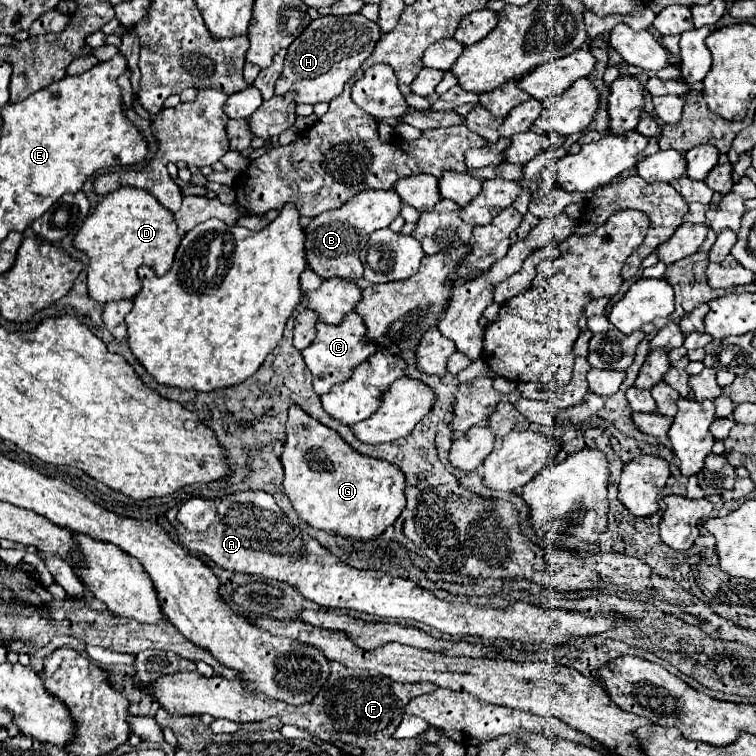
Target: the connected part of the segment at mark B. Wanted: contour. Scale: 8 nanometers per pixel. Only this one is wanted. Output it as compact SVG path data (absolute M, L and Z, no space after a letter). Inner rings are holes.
M367 189L355 195L351 201L347 201L343 207L317 215L305 227L305 233L307 233L305 251L307 251L309 267L325 279L329 277L341 277L341 279L353 279L353 281L361 279L363 277L363 265L359 261L361 249L367 245L369 235L373 231L389 227L395 221L395 217L401 215L401 205L403 205L401 197L397 195L395 189L389 189L389 191Z

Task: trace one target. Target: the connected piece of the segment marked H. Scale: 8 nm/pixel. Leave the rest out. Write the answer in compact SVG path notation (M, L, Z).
M361 13L357 15L327 15L313 21L301 35L287 47L283 73L275 83L275 95L297 91L297 103L321 103L331 101L343 93L345 83L355 75L363 61L373 53L381 39L377 23L369 21Z

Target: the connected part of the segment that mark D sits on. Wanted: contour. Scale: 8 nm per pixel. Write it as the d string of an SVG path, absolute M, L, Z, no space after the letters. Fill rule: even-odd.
M123 187L107 193L75 235L75 245L87 251L91 259L87 287L89 295L99 303L133 299L141 289L141 279L137 275L141 265L153 267L159 277L165 275L173 265L179 243L181 233L173 213L163 207L153 193L135 187Z

